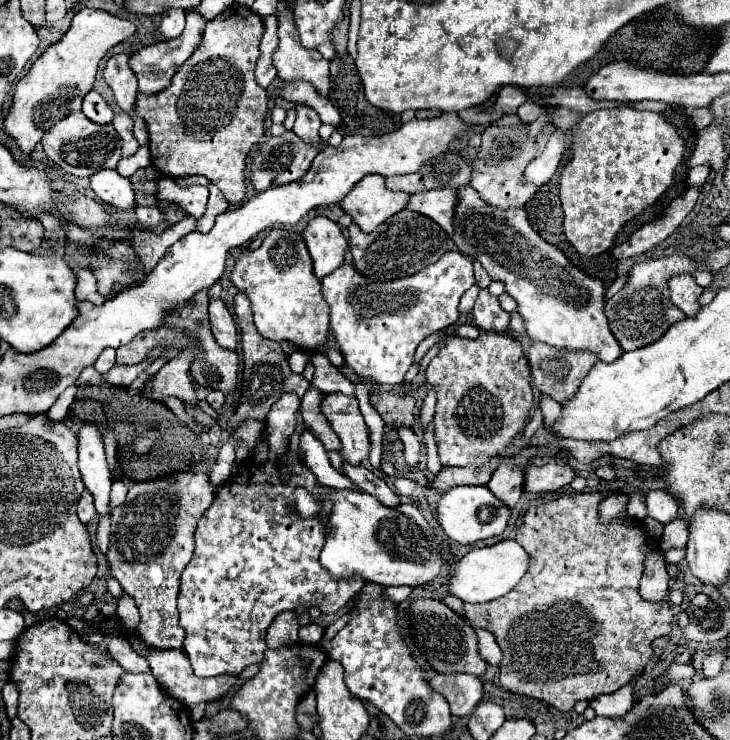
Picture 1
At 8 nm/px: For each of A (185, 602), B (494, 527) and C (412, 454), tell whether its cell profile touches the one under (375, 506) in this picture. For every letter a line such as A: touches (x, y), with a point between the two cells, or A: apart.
A: touches (327, 570)
B: touches (443, 530)
C: apart

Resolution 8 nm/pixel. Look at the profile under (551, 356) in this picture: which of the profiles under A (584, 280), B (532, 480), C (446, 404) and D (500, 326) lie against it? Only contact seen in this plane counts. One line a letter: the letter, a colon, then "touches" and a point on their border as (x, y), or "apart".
A: touches (564, 350)
B: apart
C: touches (529, 368)
D: apart

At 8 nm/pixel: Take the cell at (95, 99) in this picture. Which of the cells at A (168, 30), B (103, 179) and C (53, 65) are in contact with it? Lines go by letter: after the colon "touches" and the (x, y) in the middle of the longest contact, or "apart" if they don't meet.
A: apart
B: apart
C: touches (83, 99)

